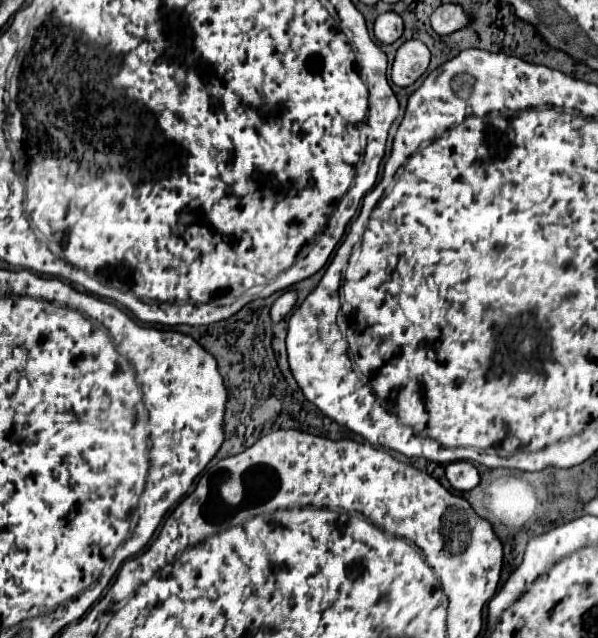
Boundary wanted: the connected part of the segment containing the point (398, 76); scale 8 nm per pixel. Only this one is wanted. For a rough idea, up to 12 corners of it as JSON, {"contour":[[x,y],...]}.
{"contour":[[406,40],[392,66],[396,86],[414,84],[430,64],[420,40]]}

